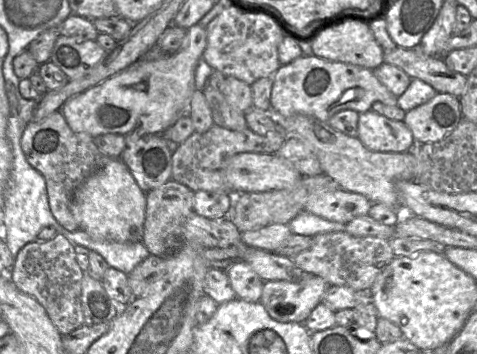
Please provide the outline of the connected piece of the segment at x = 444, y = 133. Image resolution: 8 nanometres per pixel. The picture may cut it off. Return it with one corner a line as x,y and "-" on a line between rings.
437,93
428,102
406,112
403,122
412,132
415,143
426,144
447,137
461,119
459,97

